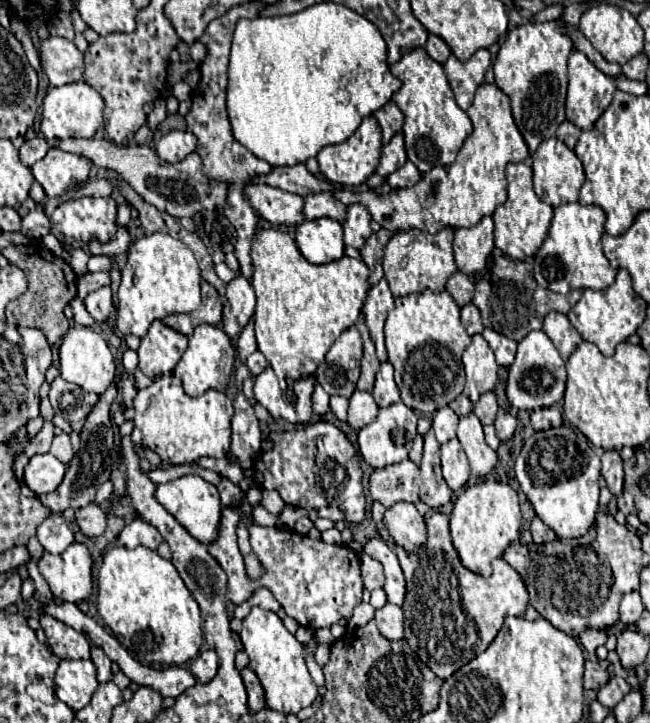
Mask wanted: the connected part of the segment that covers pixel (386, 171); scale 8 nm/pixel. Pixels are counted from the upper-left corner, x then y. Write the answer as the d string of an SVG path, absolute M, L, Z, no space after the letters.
M397 133L381 151L381 159L377 165L377 173L385 179L393 171L397 171L401 165L405 165L405 147L403 147L403 133Z

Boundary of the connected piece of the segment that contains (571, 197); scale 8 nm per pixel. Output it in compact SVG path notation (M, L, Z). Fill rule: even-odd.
M549 137L545 139L535 153L531 153L529 157L529 165L533 169L533 189L537 193L537 197L545 203L549 203L551 207L557 207L561 203L571 203L577 201L579 197L579 189L585 181L585 173L581 167L581 161L577 159L575 151L571 151L561 139L557 137Z

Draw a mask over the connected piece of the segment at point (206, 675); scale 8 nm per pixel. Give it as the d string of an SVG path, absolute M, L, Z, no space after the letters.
M203 649L191 663L191 673L197 677L199 683L209 683L219 669L219 657L213 649Z

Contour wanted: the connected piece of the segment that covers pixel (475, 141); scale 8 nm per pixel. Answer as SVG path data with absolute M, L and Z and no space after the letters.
M483 83L477 93L473 105L467 109L469 119L473 121L473 133L465 139L461 151L457 153L455 163L431 169L423 173L421 179L407 189L393 189L389 195L377 195L375 191L365 193L351 193L335 189L327 181L319 181L313 177L303 163L293 167L273 167L271 173L253 177L247 183L267 183L271 187L307 195L319 191L333 191L345 205L361 203L369 209L371 217L391 233L403 229L421 229L429 233L437 233L441 227L473 227L481 217L491 215L497 205L507 199L507 181L505 181L505 167L509 161L525 161L529 157L529 147L521 137L513 115L509 97L497 87Z

